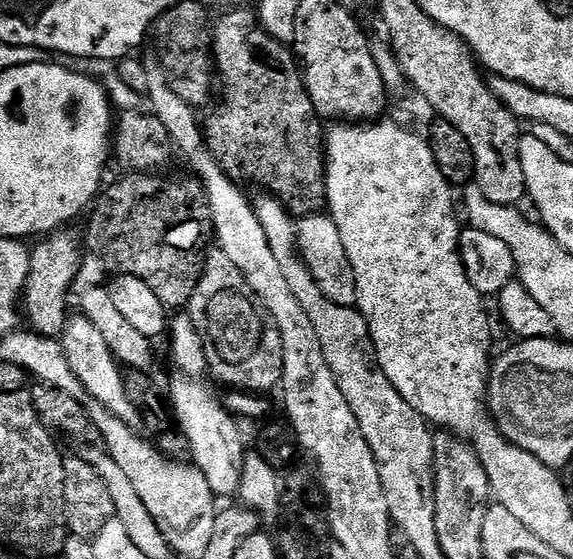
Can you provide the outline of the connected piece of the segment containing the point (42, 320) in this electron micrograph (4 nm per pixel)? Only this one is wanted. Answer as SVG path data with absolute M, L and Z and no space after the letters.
M57 231L45 236L37 249L31 250L32 267L28 282L24 288L22 309L29 321L31 332L42 337L59 338L65 325L70 320L68 313L68 288L76 281L80 273L80 245L72 237L63 237L63 232Z

